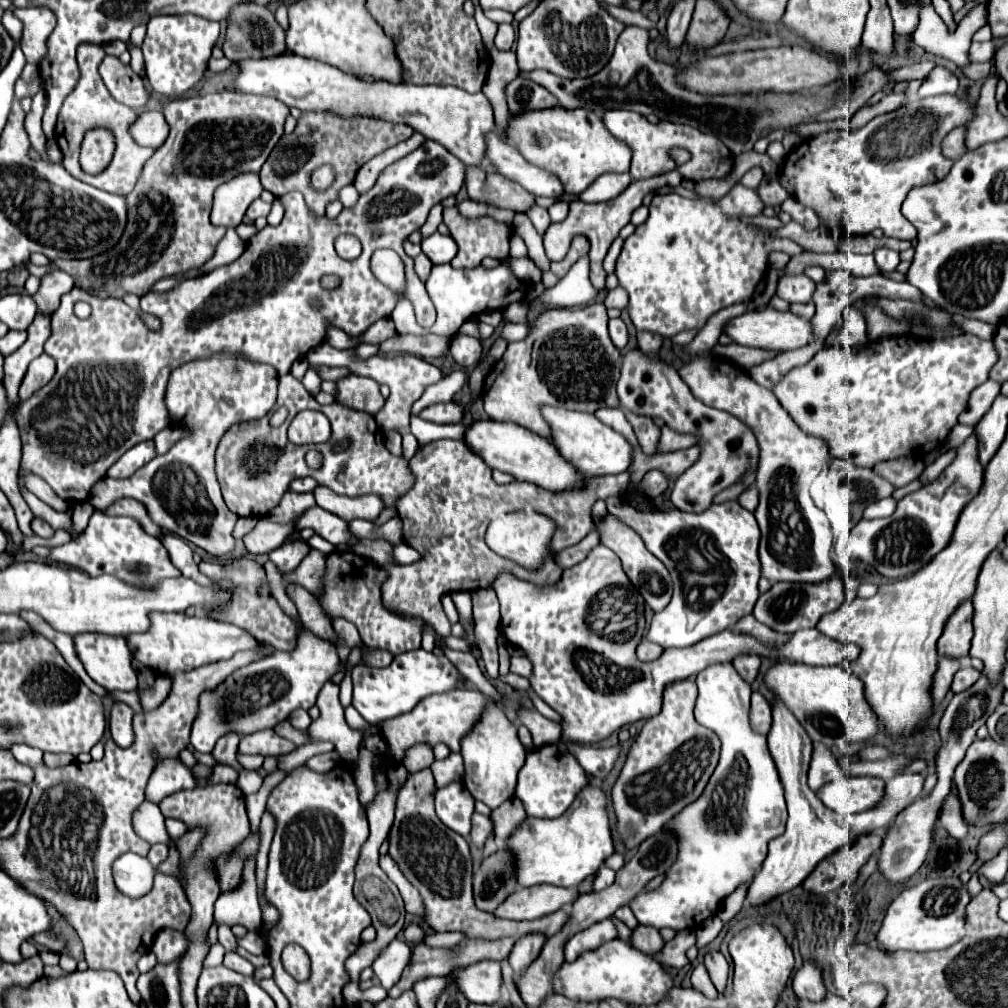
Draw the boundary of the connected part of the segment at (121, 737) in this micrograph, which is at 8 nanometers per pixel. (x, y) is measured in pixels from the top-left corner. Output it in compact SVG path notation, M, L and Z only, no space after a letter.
M114 703L110 711L110 733L118 747L130 747L134 741L132 731L134 711L126 703Z

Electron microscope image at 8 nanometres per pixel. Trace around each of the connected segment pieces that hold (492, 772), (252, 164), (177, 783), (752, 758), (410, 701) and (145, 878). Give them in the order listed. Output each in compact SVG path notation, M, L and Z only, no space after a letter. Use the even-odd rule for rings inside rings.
M488 705L484 713L480 715L480 723L470 729L460 741L462 745L462 757L464 757L464 785L472 793L474 799L486 803L490 809L500 807L504 801L508 801L514 795L516 787L516 775L526 759L526 749L518 739L516 727L506 719L504 711L496 705Z
M206 95L168 101L164 105L164 117L170 125L170 135L164 145L146 161L136 189L126 195L128 227L124 229L124 237L120 237L120 241L108 253L90 259L56 259L56 267L72 275L78 289L96 293L100 299L122 299L126 293L142 297L154 283L164 277L186 275L190 269L200 269L206 261L212 259L218 241L226 233L226 229L214 227L210 223L212 195L216 187L224 181L230 181L238 173L260 171L272 147L284 135L284 121L288 113L290 111L284 103L260 95Z
M168 759L160 763L158 769L152 773L152 779L146 787L146 801L158 805L164 797L192 787L196 787L192 771L182 761Z
M732 663L710 665L696 675L698 701L696 701L696 721L720 735L722 753L720 763L710 777L704 793L688 807L684 807L664 829L672 829L680 841L680 855L672 863L672 869L664 873L664 881L658 889L650 893L638 893L628 905L642 925L670 927L680 931L680 927L690 927L698 923L696 917L712 917L718 913L720 905L742 885L750 883L754 873L760 869L766 853L768 841L784 833L786 823L786 801L784 789L766 745L766 737L752 731L748 721L750 709L750 685L736 673ZM724 779L748 779L744 789L744 805L740 809L740 819L734 821L732 829L724 829L716 819L708 819L706 811L712 803L712 793Z
M416 649L416 651L396 655L394 661L382 669L368 667L362 663L356 665L352 669L352 683L354 683L352 705L368 723L378 725L386 719L412 711L412 707L428 695L460 687L460 673L448 661L448 657L438 657L424 649Z
M126 853L114 863L114 881L116 887L128 897L142 897L154 885L156 871L152 869L146 857L136 853Z

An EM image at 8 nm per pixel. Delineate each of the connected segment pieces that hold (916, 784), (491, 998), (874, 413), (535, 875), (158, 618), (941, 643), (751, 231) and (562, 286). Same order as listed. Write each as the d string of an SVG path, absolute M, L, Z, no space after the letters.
M902 773L886 781L886 797L876 809L876 823L890 823L902 809L906 809L908 803L912 803L916 797L922 795L926 775L922 773Z
M480 961L476 965L468 965L460 969L460 973L454 973L456 987L468 997L468 1001L478 1003L498 1003L500 1001L500 963L498 961Z
M970 333L948 337L948 341L902 335L884 341L868 341L860 351L846 351L842 345L826 347L806 365L790 369L784 375L784 381L772 391L804 433L826 441L830 457L872 467L880 461L898 457L922 459L926 453L944 445L946 435L958 423L958 415L966 409L970 391L988 379L988 371L996 361L998 355L994 343Z
M588 785L588 789L576 797L572 809L562 813L558 819L526 817L512 831L506 845L508 849L516 849L516 883L520 887L540 883L578 887L588 875L600 869L608 855L614 853L604 791L598 785Z
M152 613L152 625L144 633L124 637L132 649L132 659L158 675L174 675L178 671L192 671L196 667L230 659L244 649L256 649L260 643L230 623L210 621L208 617L188 617L184 613Z
M964 601L954 615L948 619L942 637L938 639L938 655L964 659L970 651L970 641L974 635L972 627L972 603Z
M736 183L736 185L730 189L730 193L728 193L726 197L722 197L720 201L704 199L704 197L702 197L702 199L686 199L686 197L680 197L678 193L658 193L658 195L654 195L654 199L652 199L652 203L650 203L650 217L648 217L648 221L642 223L640 227L636 227L636 233L630 235L630 237L624 241L624 249L622 249L622 253L620 253L620 257L618 257L618 263L616 263L616 275L618 275L618 279L620 279L620 285L622 285L622 287L628 291L628 295L630 295L628 311L630 311L630 319L632 319L632 323L636 325L636 329L638 329L638 331L642 331L642 329L644 329L644 331L652 331L652 333L658 333L658 335L662 335L662 337L674 337L674 335L678 335L678 333L684 331L684 329L694 329L694 327L702 329L704 323L708 321L708 317L714 315L716 311L720 311L720 309L724 309L724 307L730 307L730 305L734 305L734 303L742 303L742 301L750 299L752 293L754 293L754 289L756 289L756 285L760 283L764 271L768 269L768 253L770 253L770 251L778 251L776 247L778 247L778 243L782 241L782 239L776 239L776 237L768 237L768 235L762 233L762 229L758 229L758 227L752 227L752 225L744 225L744 223L742 223L742 215L760 215L762 209L764 209L764 205L762 205L758 193L756 193L754 189L744 187L742 183Z
M578 259L568 275L560 279L552 289L546 289L536 301L542 301L546 307L582 307L594 303L598 291L590 283L590 259Z

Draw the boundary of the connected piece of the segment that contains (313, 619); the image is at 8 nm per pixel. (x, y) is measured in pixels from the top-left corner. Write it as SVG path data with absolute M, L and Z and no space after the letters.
M290 585L290 587L286 589L286 595L294 601L298 613L300 613L302 623L304 623L314 635L318 635L318 637L322 637L322 639L336 641L336 633L334 633L334 629L332 629L332 623L328 621L328 617L324 615L322 607L318 605L316 597L314 597L310 591L306 591L306 589L300 587L300 585Z

